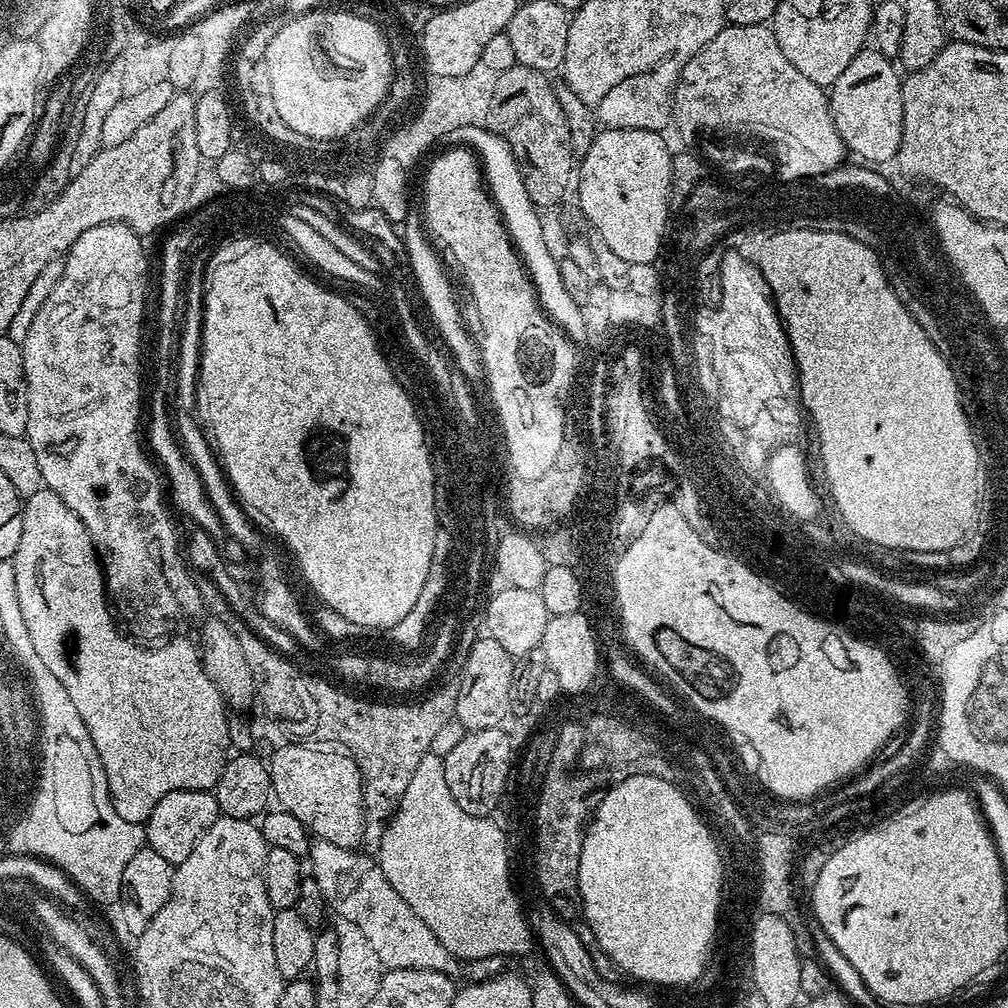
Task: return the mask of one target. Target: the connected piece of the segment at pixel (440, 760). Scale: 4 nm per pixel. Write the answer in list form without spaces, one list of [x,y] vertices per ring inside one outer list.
[[[428,752],[422,762],[418,762],[418,770],[410,786],[406,786],[406,794],[402,794],[402,802],[392,815],[386,834],[378,842],[378,861],[386,881],[394,886],[410,909],[426,922],[442,946],[457,961],[473,962],[491,956],[509,958],[520,956],[532,948],[534,932],[530,925],[520,919],[512,893],[508,891],[500,846],[493,850],[476,846],[490,829],[489,817],[466,814],[466,810],[454,802],[454,794],[450,794],[450,786],[446,786],[444,757]]]

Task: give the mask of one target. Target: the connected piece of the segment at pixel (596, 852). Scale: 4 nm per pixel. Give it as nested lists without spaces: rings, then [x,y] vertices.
[[[629,776],[624,781],[616,781],[605,791],[590,817],[582,842],[582,854],[578,866],[578,886],[582,894],[584,919],[588,921],[590,930],[594,930],[594,938],[598,946],[616,964],[621,973],[629,972],[634,979],[645,985],[652,980],[680,981],[691,980],[700,970],[701,961],[704,960],[705,945],[712,935],[713,916],[715,916],[717,888],[719,888],[720,869],[717,859],[722,854],[722,848],[716,845],[710,829],[704,825],[705,821],[691,806],[691,802],[670,782],[662,778],[650,776]]]

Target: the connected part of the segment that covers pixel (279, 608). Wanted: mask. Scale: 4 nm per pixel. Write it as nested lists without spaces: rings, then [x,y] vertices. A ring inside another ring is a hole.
[[[234,498],[231,502],[224,502],[226,510],[222,514],[220,508],[215,508],[220,521],[224,526],[225,533],[238,544],[240,544],[246,551],[249,552],[252,559],[256,560],[258,566],[258,582],[260,584],[260,606],[259,611],[273,622],[277,627],[283,629],[286,633],[291,635],[299,644],[299,647],[308,650],[318,650],[322,646],[321,633],[313,626],[305,614],[300,612],[294,603],[290,602],[290,592],[288,590],[288,574],[282,556],[283,551],[281,547],[273,541],[270,542],[257,528],[257,526],[246,516],[248,515],[243,507]]]

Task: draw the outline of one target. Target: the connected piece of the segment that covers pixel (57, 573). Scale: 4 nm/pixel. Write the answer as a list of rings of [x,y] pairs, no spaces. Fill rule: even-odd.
[[[45,487],[40,488],[38,494],[29,496],[23,501],[22,511],[24,514],[22,538],[18,542],[18,550],[11,559],[14,566],[14,578],[18,581],[18,606],[22,608],[22,618],[26,621],[26,630],[30,630],[30,639],[34,641],[35,652],[42,657],[42,662],[50,669],[50,674],[54,674],[54,678],[58,678],[58,682],[62,682],[62,686],[66,686],[66,694],[70,694],[70,699],[74,702],[78,715],[82,717],[82,722],[86,722],[86,730],[90,730],[90,742],[94,742],[94,750],[98,750],[102,770],[106,770],[108,793],[114,802],[114,810],[118,810],[118,814],[122,814],[122,818],[126,818],[126,822],[143,824],[150,818],[150,810],[154,810],[154,806],[158,806],[158,802],[162,802],[162,798],[166,798],[166,794],[170,794],[174,790],[215,789],[218,774],[224,769],[224,761],[230,756],[228,741],[230,712],[226,707],[224,697],[204,672],[199,651],[193,641],[191,644],[186,637],[176,636],[173,640],[158,645],[157,648],[147,648],[144,644],[135,644],[134,641],[127,640],[116,629],[116,624],[112,621],[114,612],[106,599],[104,573],[101,561],[98,559],[98,549],[92,542],[91,534],[86,530],[84,520],[78,518],[78,514],[74,514],[74,510],[70,510],[66,506],[66,502],[62,502],[58,498],[58,494],[54,494]]]

